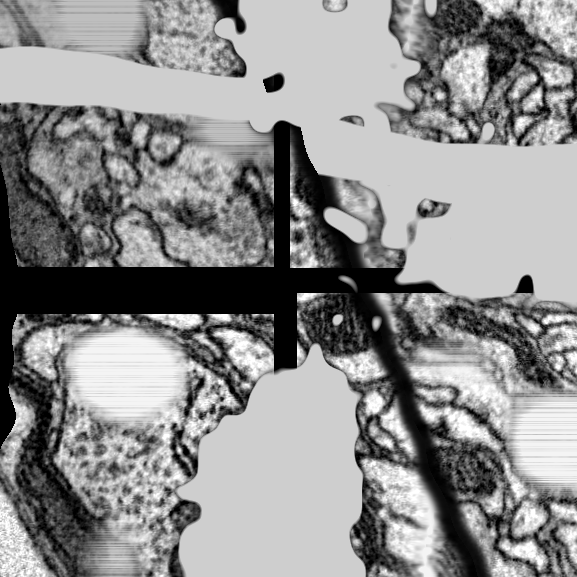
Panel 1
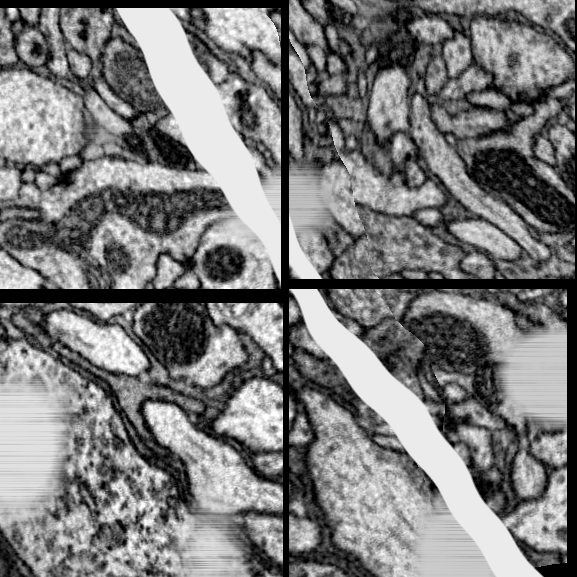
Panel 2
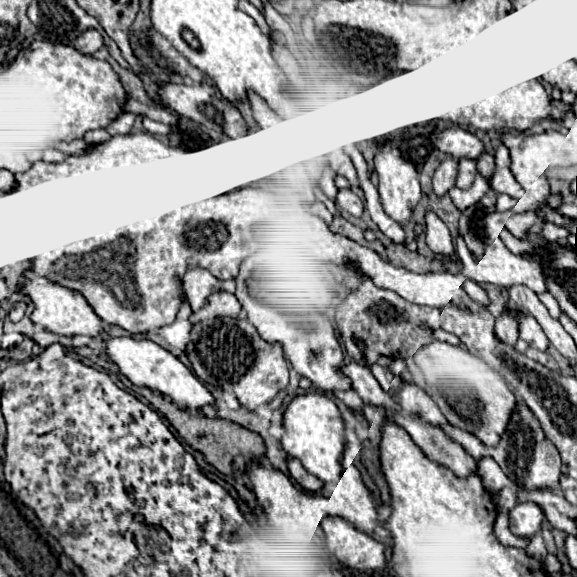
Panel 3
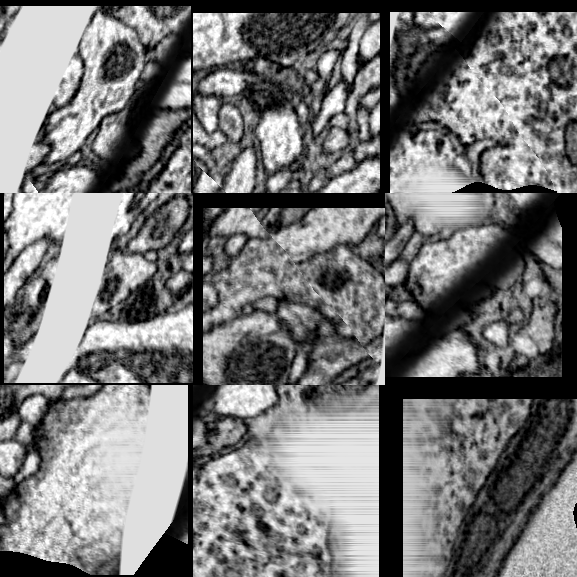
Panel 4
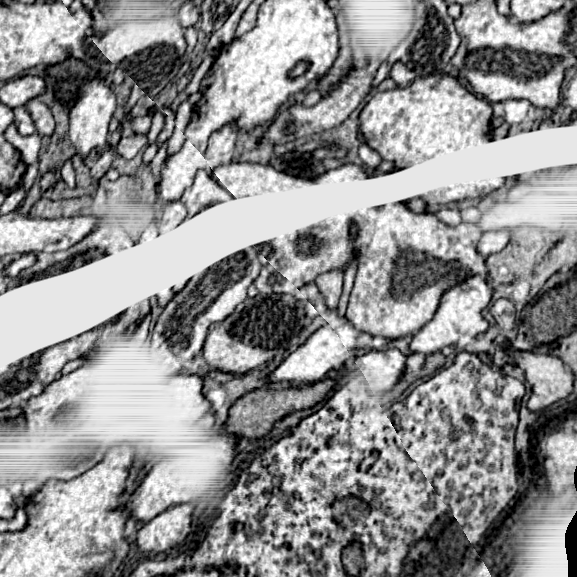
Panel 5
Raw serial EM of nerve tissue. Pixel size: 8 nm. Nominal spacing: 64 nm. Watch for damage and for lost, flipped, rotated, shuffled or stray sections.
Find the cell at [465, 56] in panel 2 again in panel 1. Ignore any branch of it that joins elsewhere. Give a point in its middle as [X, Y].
[532, 103]

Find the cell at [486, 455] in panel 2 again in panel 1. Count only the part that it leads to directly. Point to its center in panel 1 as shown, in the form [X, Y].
[530, 516]

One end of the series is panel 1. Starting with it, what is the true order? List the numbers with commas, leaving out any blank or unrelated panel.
1, 5, 3, 4, 2

